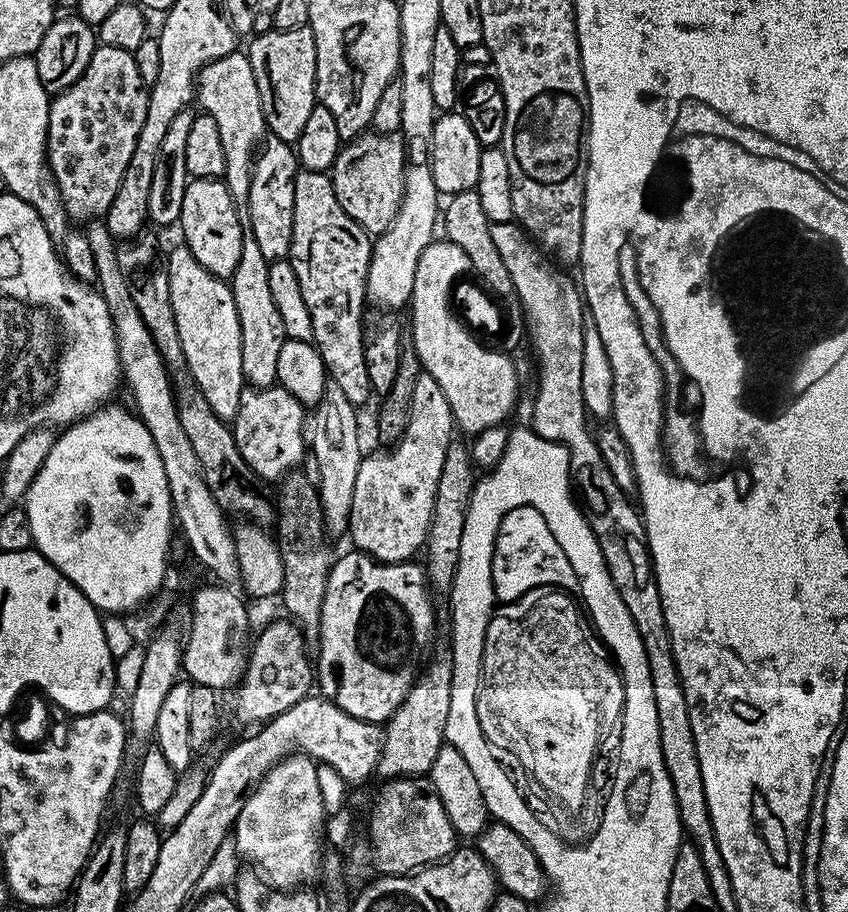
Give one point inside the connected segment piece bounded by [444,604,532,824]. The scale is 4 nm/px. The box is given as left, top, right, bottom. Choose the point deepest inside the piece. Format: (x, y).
(462, 732)

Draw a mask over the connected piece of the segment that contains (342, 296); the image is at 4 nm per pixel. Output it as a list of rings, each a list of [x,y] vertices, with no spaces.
[[[297,171],[296,181],[294,182],[294,226],[292,227],[290,250],[286,258],[294,266],[294,274],[298,274],[298,286],[302,286],[302,298],[306,302],[306,310],[310,310],[310,326],[314,326],[311,343],[315,344],[318,354],[322,358],[327,379],[331,383],[337,384],[341,388],[342,394],[346,394],[346,398],[350,398],[350,402],[357,406],[363,406],[368,399],[373,399],[374,396],[370,374],[366,374],[366,354],[364,353],[366,343],[366,332],[364,336],[364,304],[366,305],[368,267],[372,261],[372,245],[373,241],[370,239],[369,233],[365,232],[362,226],[358,226],[358,222],[354,222],[354,218],[350,218],[350,214],[346,214],[346,210],[342,210],[342,206],[338,206],[338,198],[334,194],[332,177],[328,172]]]

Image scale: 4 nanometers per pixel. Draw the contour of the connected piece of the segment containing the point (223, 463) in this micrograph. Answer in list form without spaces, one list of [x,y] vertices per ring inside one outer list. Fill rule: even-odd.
[[[167,275],[152,276],[145,282],[144,288],[139,286],[133,287],[132,297],[138,306],[138,314],[142,314],[142,322],[146,322],[146,330],[150,330],[150,334],[154,338],[154,346],[158,346],[158,354],[162,354],[162,362],[166,366],[168,377],[171,379],[174,399],[176,402],[176,410],[179,416],[179,422],[182,430],[190,440],[194,452],[198,456],[199,465],[202,466],[203,478],[206,479],[206,486],[210,489],[210,494],[214,500],[226,514],[234,516],[240,514],[254,524],[266,528],[275,521],[275,505],[273,499],[263,494],[258,488],[260,486],[257,477],[248,466],[245,459],[238,452],[237,442],[233,437],[231,427],[225,421],[218,419],[213,411],[210,410],[209,403],[206,402],[205,396],[198,390],[193,376],[190,374],[189,364],[186,362],[186,356],[182,354],[181,338],[178,337],[177,322],[174,320],[173,303],[170,302],[170,286],[168,285]]]

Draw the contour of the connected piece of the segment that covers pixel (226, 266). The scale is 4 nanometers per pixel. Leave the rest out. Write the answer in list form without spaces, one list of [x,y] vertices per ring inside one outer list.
[[[192,178],[187,181],[178,228],[184,231],[183,243],[190,254],[194,254],[194,258],[198,258],[198,262],[202,262],[210,274],[221,278],[232,277],[238,266],[238,258],[242,258],[242,229],[238,227],[238,214],[223,179]]]

